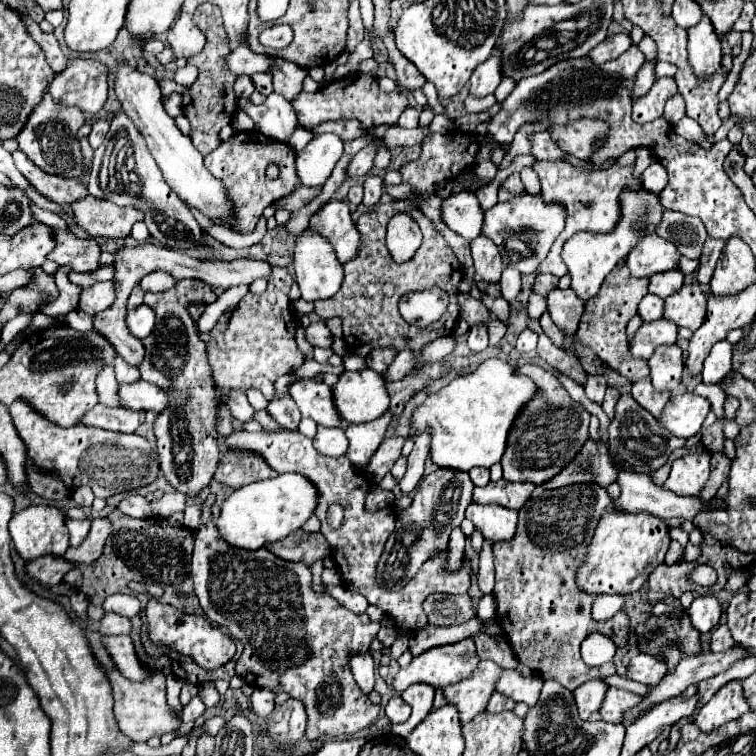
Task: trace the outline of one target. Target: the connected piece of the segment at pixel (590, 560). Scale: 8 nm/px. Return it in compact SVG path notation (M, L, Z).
M607 511L589 543L585 561L577 569L577 589L591 595L629 595L639 591L649 573L663 563L669 549L669 533L665 521L649 513Z

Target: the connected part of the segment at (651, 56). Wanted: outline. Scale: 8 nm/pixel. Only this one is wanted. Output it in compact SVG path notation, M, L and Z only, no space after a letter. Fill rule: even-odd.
M644 34L638 48L644 54L646 61L656 61L657 46L649 35Z

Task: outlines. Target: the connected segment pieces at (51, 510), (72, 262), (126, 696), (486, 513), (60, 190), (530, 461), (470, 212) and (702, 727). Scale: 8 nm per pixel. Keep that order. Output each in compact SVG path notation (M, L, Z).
M37 505L37 507L27 507L27 509L19 511L9 521L9 533L11 533L13 545L15 545L15 549L17 549L17 553L21 555L23 561L33 561L33 559L43 557L43 555L61 557L69 549L69 535L67 535L67 527L65 527L65 513L55 509L55 507Z
M53 229L55 249L47 255L49 261L57 265L67 265L73 271L85 273L99 267L101 247L93 239L79 239L67 229Z
M105 671L111 687L113 687L113 713L117 719L117 725L121 729L121 733L125 733L125 737L129 737L131 741L147 741L153 735L163 735L169 731L175 731L179 727L179 719L173 715L173 711L167 705L165 699L165 677L161 677L161 673L149 677L149 681L143 683L135 683L125 679L121 673L117 671Z
M471 503L465 511L465 517L473 521L475 529L483 535L483 539L497 543L509 541L515 537L517 527L517 511L505 509L499 505L475 505Z
M21 151L13 153L13 159L15 159L17 169L29 181L29 185L37 193L41 193L43 197L47 197L49 201L53 201L57 205L65 205L65 203L71 205L73 201L79 201L81 197L87 195L87 185L81 179L63 179L63 177L57 177L57 175L43 173Z
M519 365L517 373L533 379L541 393L525 405L521 417L517 417L517 421L513 421L513 429L509 429L509 445L505 447L505 457L501 457L503 479L541 485L557 475L581 451L587 439L589 411L579 403L573 403L559 379L545 369L537 365Z
M459 191L451 197L443 199L441 205L441 219L443 223L461 235L465 241L473 241L481 233L483 211L473 191Z
M731 681L725 687L721 687L707 705L701 707L693 723L701 733L711 733L719 729L721 725L739 719L749 709L747 701L743 699L741 681Z

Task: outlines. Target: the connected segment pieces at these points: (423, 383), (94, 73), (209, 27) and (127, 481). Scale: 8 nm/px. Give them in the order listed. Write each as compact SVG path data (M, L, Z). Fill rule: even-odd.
M391 201L387 205L379 203L369 213L363 213L355 227L361 233L359 253L353 261L345 263L345 281L343 281L339 293L333 295L331 299L315 301L315 313L323 321L339 317L343 321L343 337L345 337L347 345L349 345L349 337L351 337L353 339L351 347L355 345L357 351L361 349L359 351L361 355L363 353L367 355L371 349L377 349L377 347L393 347L395 353L411 349L415 353L415 367L401 381L387 383L387 391L389 391L389 397L391 397L389 411L393 413L393 421L391 421L389 429L395 429L407 401L415 393L425 389L431 381L435 381L439 377L445 377L451 371L449 361L423 363L421 361L421 351L429 341L433 341L437 337L447 337L447 335L453 333L453 327L459 319L459 305L457 305L455 295L459 293L457 287L463 281L463 267L459 265L459 261L457 261L453 249L449 247L449 243L445 241L445 237L435 229L433 221L427 219L415 205L411 205L407 201ZM397 213L411 213L411 217L417 221L417 225L421 227L421 233L423 233L421 249L415 253L415 257L411 261L401 263L401 265L397 265L391 259L391 255L385 247L385 227L387 227L389 219ZM429 287L439 287L441 291L449 293L447 311L429 329L417 329L413 325L407 325L405 319L399 315L399 309L397 309L397 303L399 303L401 295L405 295L409 291L429 289ZM405 337L407 337L407 341L405 341Z
M69 59L67 69L49 85L57 103L79 107L85 113L97 113L107 101L107 67L93 59Z
M213 3L199 5L197 11L195 11L193 21L201 31L205 31L207 45L199 55L189 59L191 65L195 65L199 69L199 77L183 93L183 115L191 123L191 141L193 141L193 145L199 149L199 153L207 155L221 143L219 137L217 137L221 127L231 124L237 112L238 99L233 88L237 75L233 75L225 65L225 57L231 53L231 49L229 49L229 39L227 39L223 21L221 21L221 11L217 9L217 5L213 5ZM189 97L191 97L191 101L189 101Z
M15 401L9 411L17 435L27 447L31 465L43 473L57 473L67 493L81 485L89 485L95 497L111 497L115 493L147 487L159 477L159 457L147 439L137 433L123 435L93 427L63 429L35 413L25 401Z

